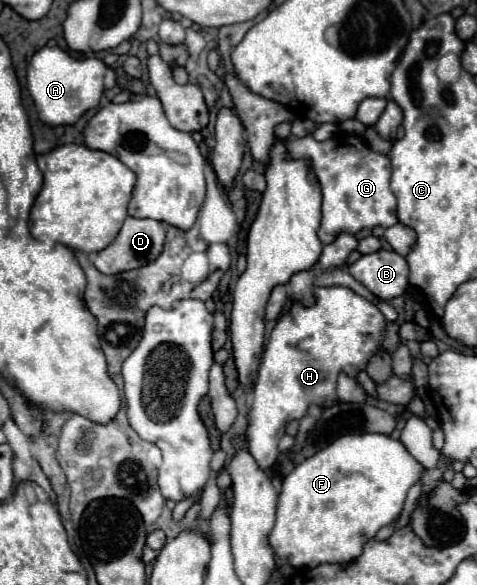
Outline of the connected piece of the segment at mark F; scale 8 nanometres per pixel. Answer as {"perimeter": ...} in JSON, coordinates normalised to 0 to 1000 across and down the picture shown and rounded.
{"perimeter":[[[803,740],[715,744],[656,781],[631,788],[597,819],[581,863],[581,891],[564,915],[572,942],[602,956],[614,969],[665,969],[677,962],[732,962],[761,945],[761,935],[786,911],[820,897],[853,853],[853,839],[870,829],[891,798],[849,768],[836,750]]]}

